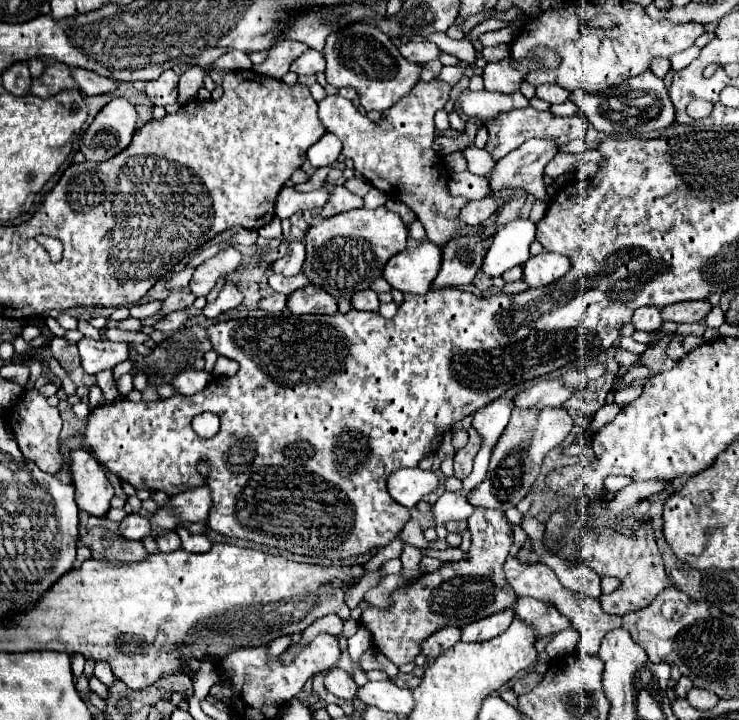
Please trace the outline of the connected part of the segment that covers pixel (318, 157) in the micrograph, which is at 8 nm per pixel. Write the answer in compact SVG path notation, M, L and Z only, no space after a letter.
M327 132L317 144L313 144L307 150L307 160L311 162L313 168L323 168L323 166L333 164L339 158L339 154L341 154L341 144L337 136Z

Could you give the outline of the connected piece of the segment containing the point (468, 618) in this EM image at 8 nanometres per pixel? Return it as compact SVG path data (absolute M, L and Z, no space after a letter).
M477 506L467 522L471 532L469 560L445 562L439 570L419 576L407 588L395 588L391 592L393 604L389 608L367 606L363 610L361 622L365 624L365 628L371 630L373 646L395 666L413 662L415 656L421 652L421 640L435 632L435 628L461 628L515 604L515 592L503 576L503 564L513 544L505 512Z

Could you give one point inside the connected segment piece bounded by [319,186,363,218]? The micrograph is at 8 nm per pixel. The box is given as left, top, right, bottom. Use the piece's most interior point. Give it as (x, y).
(341, 200)

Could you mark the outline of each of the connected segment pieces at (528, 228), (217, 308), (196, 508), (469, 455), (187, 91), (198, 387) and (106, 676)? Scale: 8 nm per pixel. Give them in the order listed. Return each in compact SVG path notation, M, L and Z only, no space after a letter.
M517 216L503 224L493 236L493 244L487 250L483 270L487 276L501 276L505 270L525 264L529 258L529 246L535 240L535 222L531 218Z
M227 282L227 284L223 286L223 290L219 292L217 300L215 300L213 304L207 304L207 306L203 308L203 316L207 316L207 318L217 318L219 314L223 314L223 312L227 312L227 310L237 308L237 306L241 304L241 300L243 300L241 290L239 290L235 284Z
M207 484L199 488L191 488L171 498L169 508L159 508L151 518L153 536L163 530L175 530L181 522L207 522L211 510L211 490Z
M473 430L473 434L469 434L467 446L455 454L455 478L463 480L471 474L473 458L479 452L479 448L481 448L481 438L479 438L477 430Z
M193 66L191 70L183 72L179 78L179 104L185 104L189 100L195 100L197 90L203 86L203 74L209 68L201 68L201 66Z
M185 370L173 380L173 386L179 394L191 396L191 394L201 392L209 384L207 376L209 376L209 372L205 372L205 370Z
M99 660L99 662L95 664L95 676L97 676L105 686L111 686L111 684L113 684L113 672L111 672L109 662Z

